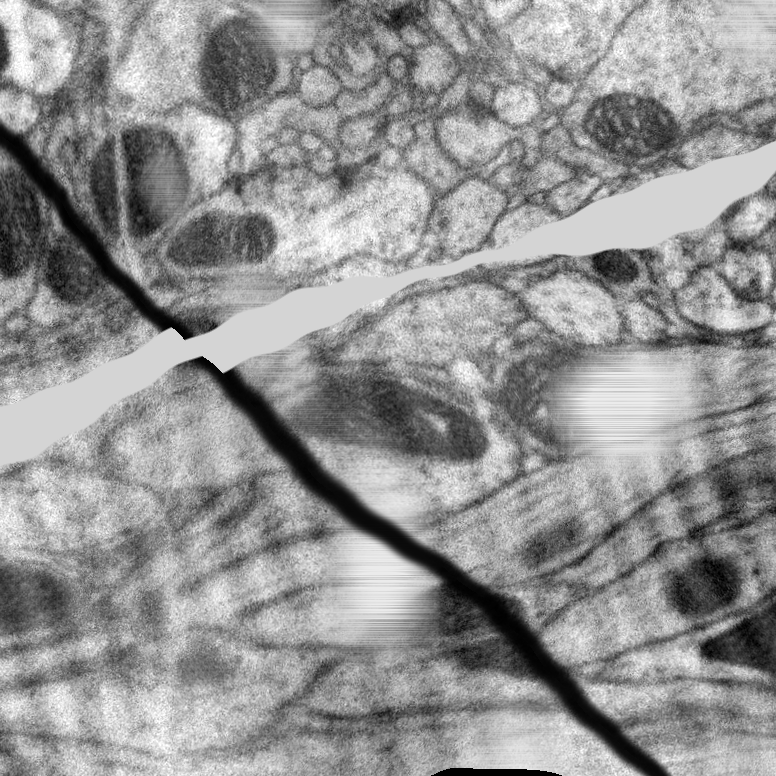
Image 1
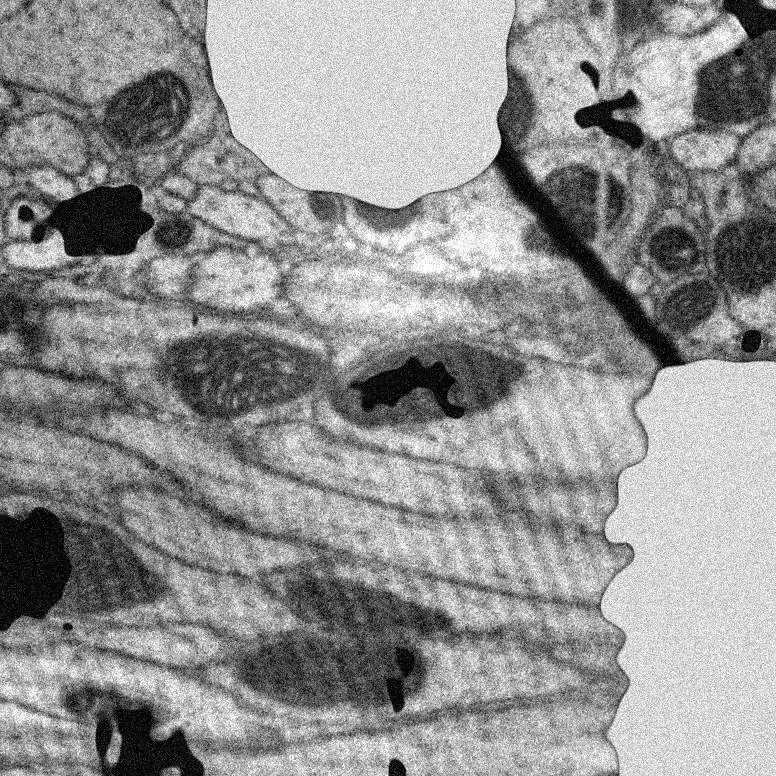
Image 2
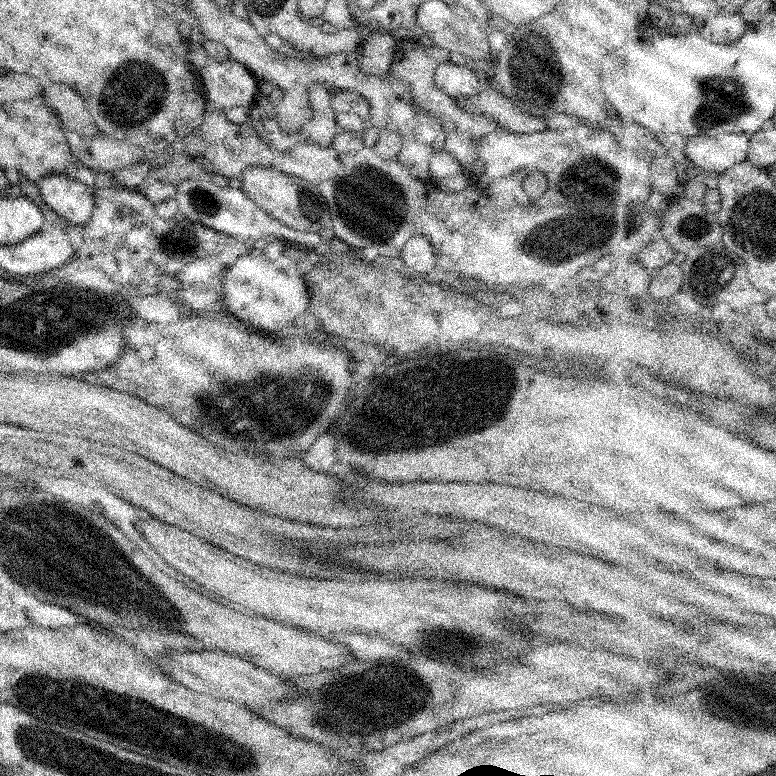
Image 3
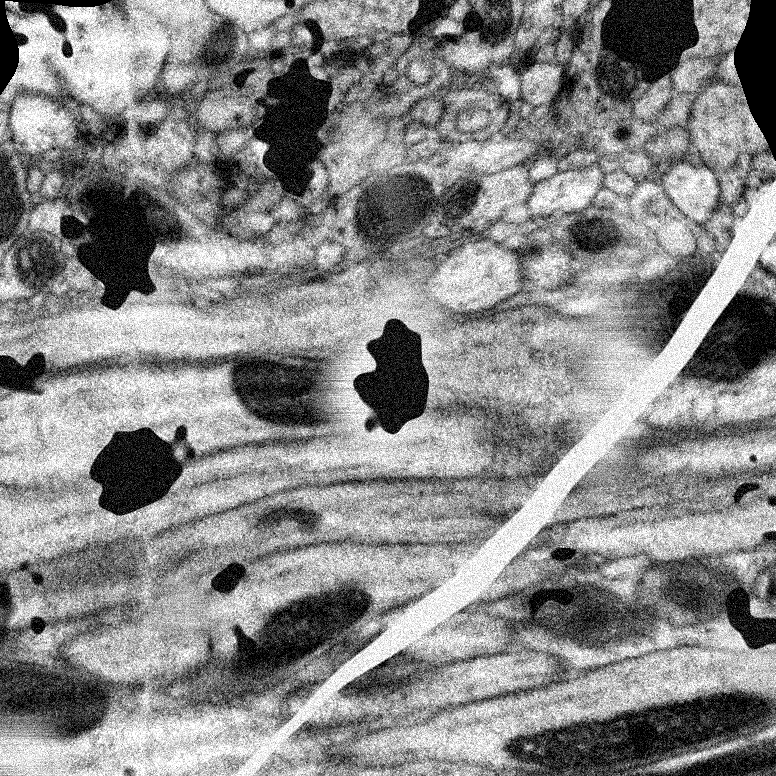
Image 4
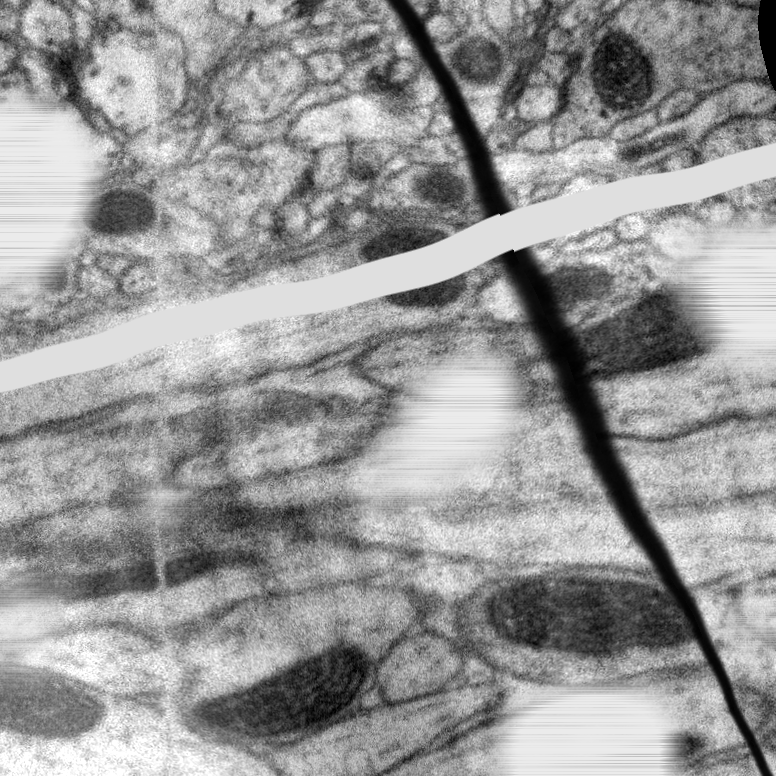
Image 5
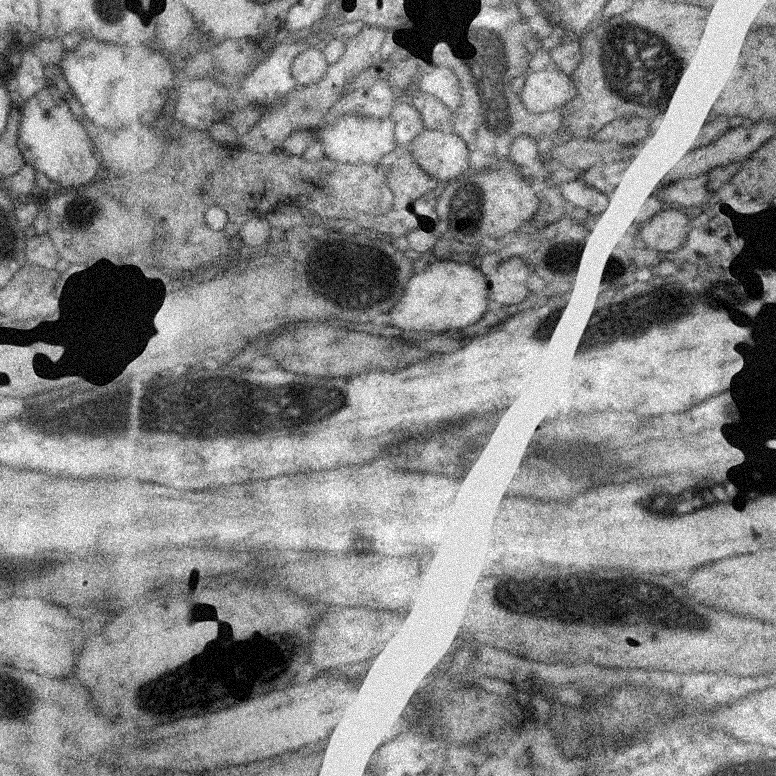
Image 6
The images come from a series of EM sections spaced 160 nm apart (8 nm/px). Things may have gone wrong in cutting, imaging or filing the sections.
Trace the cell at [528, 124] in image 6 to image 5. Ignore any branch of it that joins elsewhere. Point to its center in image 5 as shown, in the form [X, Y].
[480, 67]

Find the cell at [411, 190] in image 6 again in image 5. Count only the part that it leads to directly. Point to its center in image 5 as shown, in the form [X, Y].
[433, 153]

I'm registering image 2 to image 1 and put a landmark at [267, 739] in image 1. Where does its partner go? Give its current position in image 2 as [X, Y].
[544, 717]

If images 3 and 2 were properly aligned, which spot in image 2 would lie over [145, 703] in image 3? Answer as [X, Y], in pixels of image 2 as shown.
[151, 695]

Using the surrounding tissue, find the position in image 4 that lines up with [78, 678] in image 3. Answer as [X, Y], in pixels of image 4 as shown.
[721, 691]

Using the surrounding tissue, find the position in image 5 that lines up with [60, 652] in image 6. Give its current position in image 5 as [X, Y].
[84, 665]

